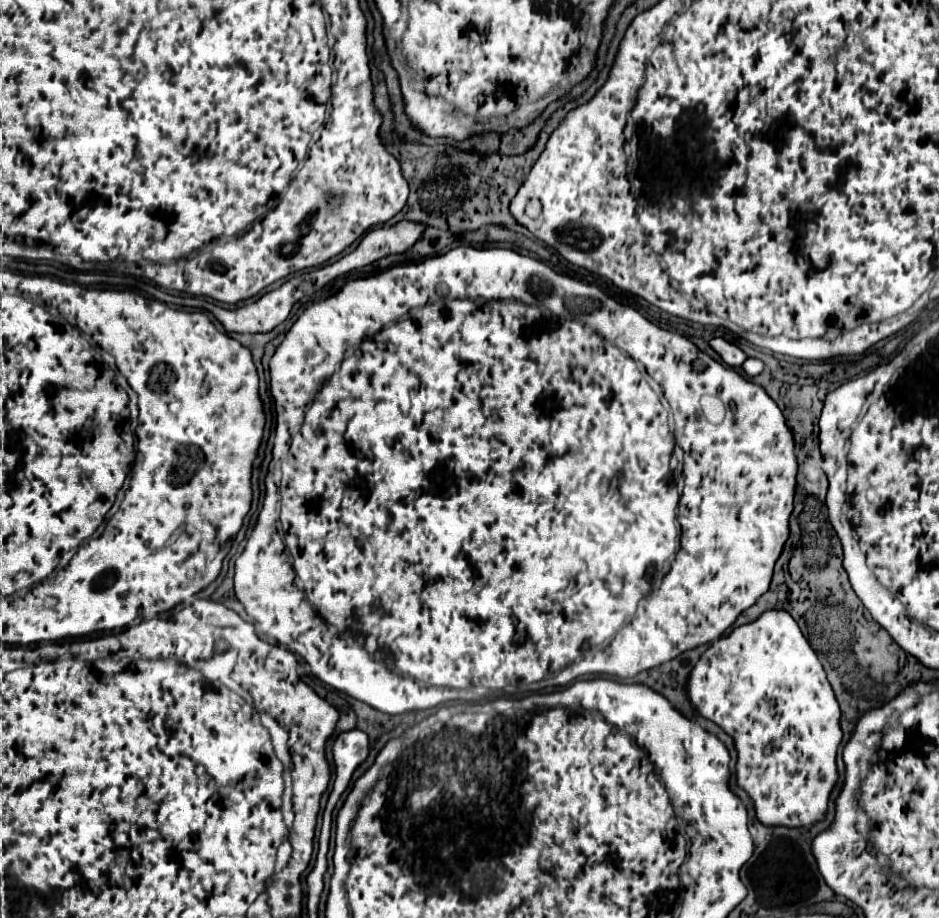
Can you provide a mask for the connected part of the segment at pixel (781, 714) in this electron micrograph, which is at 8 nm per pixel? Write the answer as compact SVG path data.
M768 610L758 620L750 622L750 624L744 624L744 626L738 626L728 636L722 636L720 640L716 640L714 644L710 644L710 648L700 656L700 660L696 662L696 666L692 668L692 672L688 676L686 694L688 694L690 704L704 718L712 720L726 734L732 736L734 746L736 746L736 752L738 752L736 784L752 798L752 804L754 804L754 810L756 810L756 818L758 818L760 824L764 824L764 826L786 826L786 828L806 828L806 826L814 826L816 822L824 820L826 810L828 810L828 800L830 800L832 788L838 782L836 754L838 754L838 746L840 746L842 736L844 736L842 734L842 728L840 728L840 706L836 702L836 696L832 692L832 686L830 686L830 682L826 678L826 672L824 672L818 656L814 654L814 650L808 644L808 640L802 636L798 624L794 622L794 618L786 610Z

